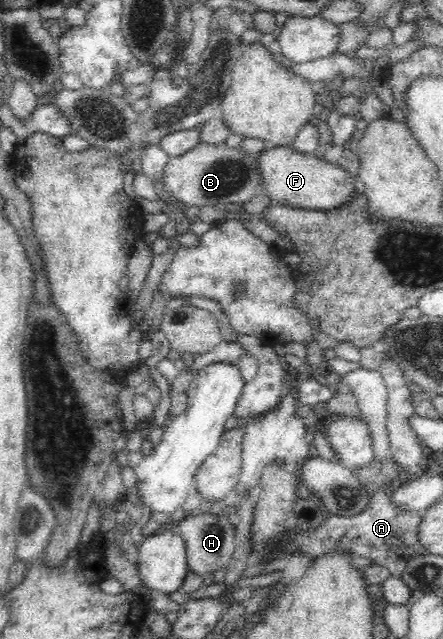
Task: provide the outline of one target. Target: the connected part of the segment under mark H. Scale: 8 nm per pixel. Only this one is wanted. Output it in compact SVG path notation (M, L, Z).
M195 512L188 515L182 523L177 524L175 529L185 541L187 568L191 573L204 579L207 575L213 575L230 563L236 547L236 530L233 530L229 524L227 515Z

